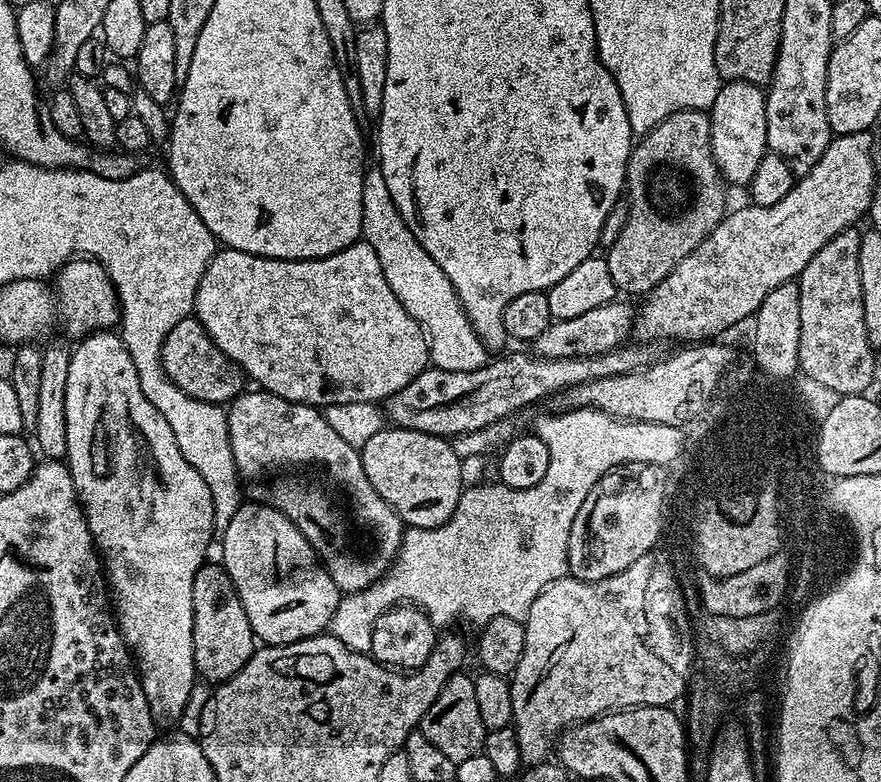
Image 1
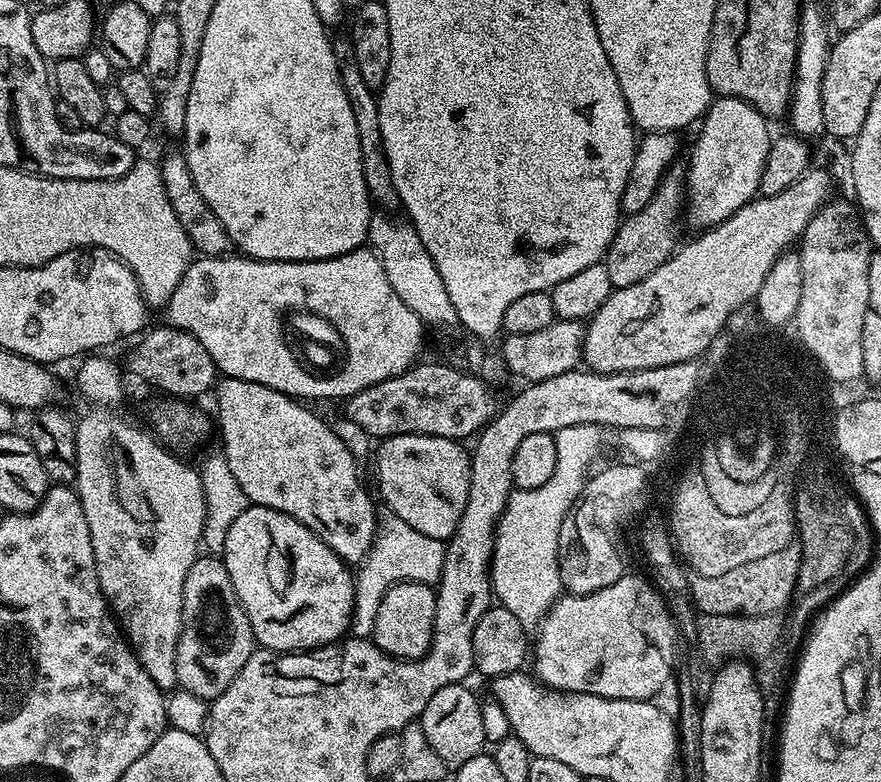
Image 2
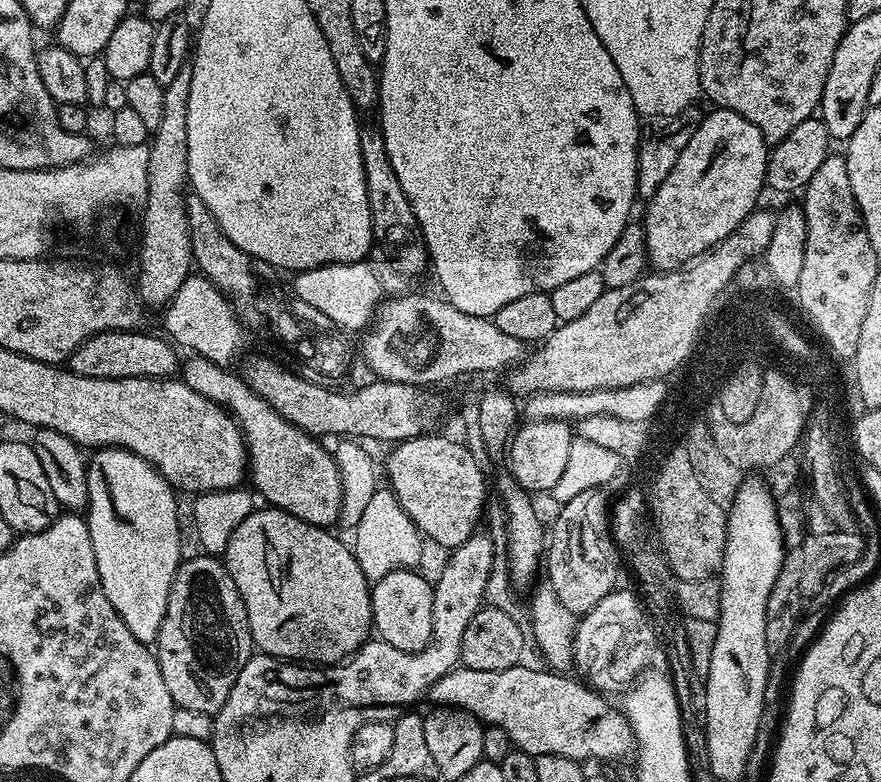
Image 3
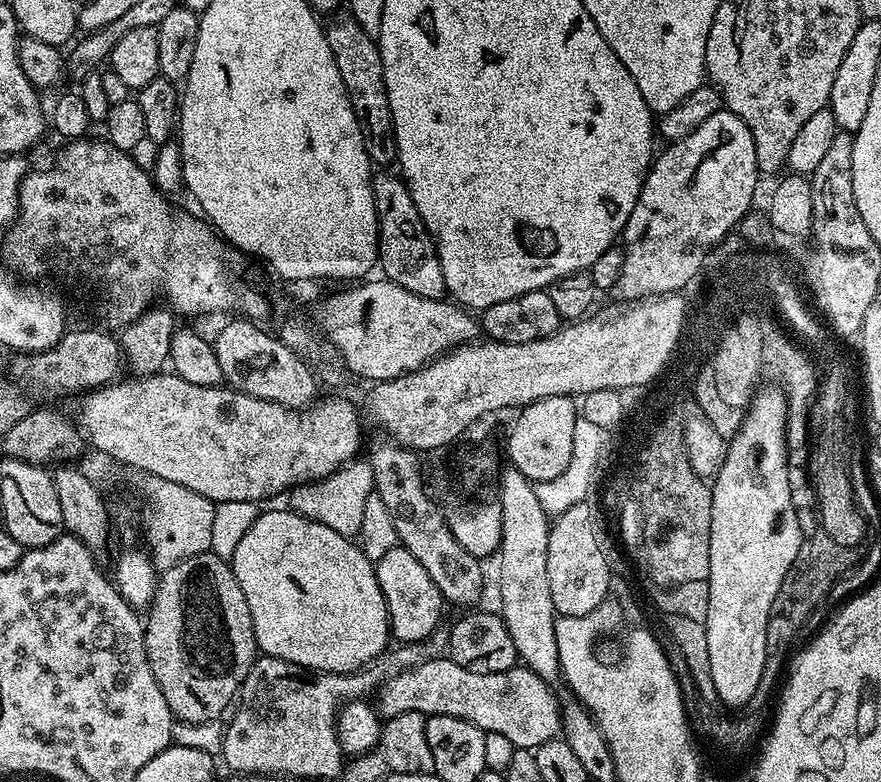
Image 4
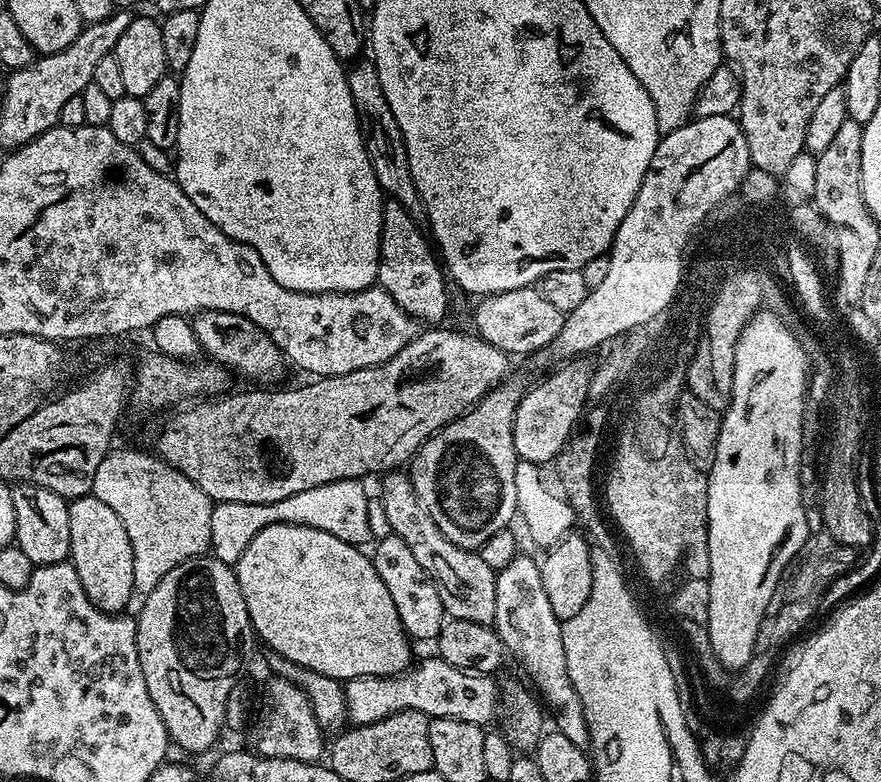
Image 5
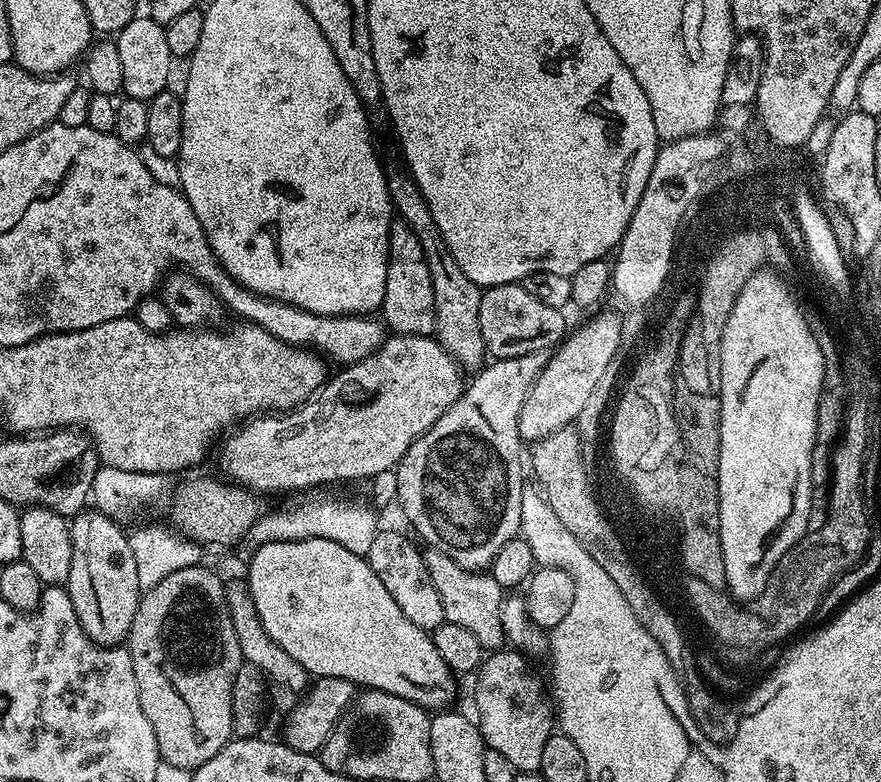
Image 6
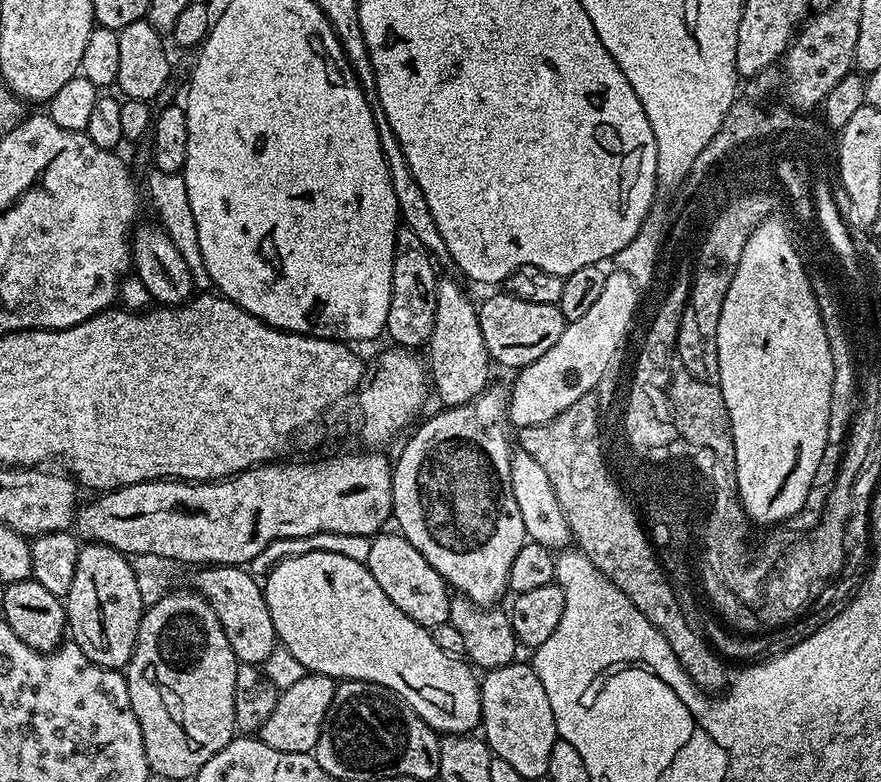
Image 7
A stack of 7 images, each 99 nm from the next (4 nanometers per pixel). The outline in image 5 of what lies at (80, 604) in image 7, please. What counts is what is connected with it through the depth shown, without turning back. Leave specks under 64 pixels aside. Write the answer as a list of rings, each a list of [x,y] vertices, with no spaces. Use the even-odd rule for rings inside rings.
[[[89,494],[75,497],[68,505],[70,514],[70,563],[82,582],[82,590],[103,612],[120,614],[134,596],[134,554],[123,521],[109,506]]]

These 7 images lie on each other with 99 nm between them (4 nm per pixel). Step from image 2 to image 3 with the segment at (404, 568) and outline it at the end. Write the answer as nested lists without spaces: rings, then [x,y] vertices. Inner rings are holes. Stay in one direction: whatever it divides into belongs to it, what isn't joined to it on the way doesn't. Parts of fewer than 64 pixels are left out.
[[[387,486],[377,487],[351,536],[352,553],[358,558],[358,566],[362,566],[362,574],[370,582],[390,574],[390,570],[395,568],[415,569],[426,545],[425,537],[416,529],[416,523],[401,510],[398,498]]]

